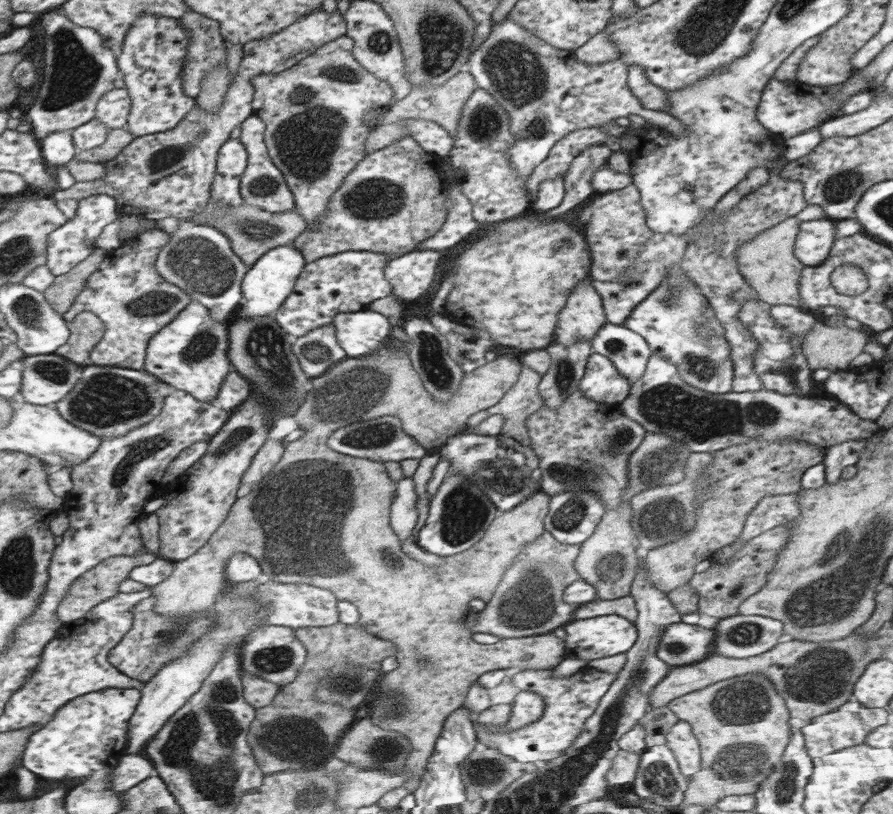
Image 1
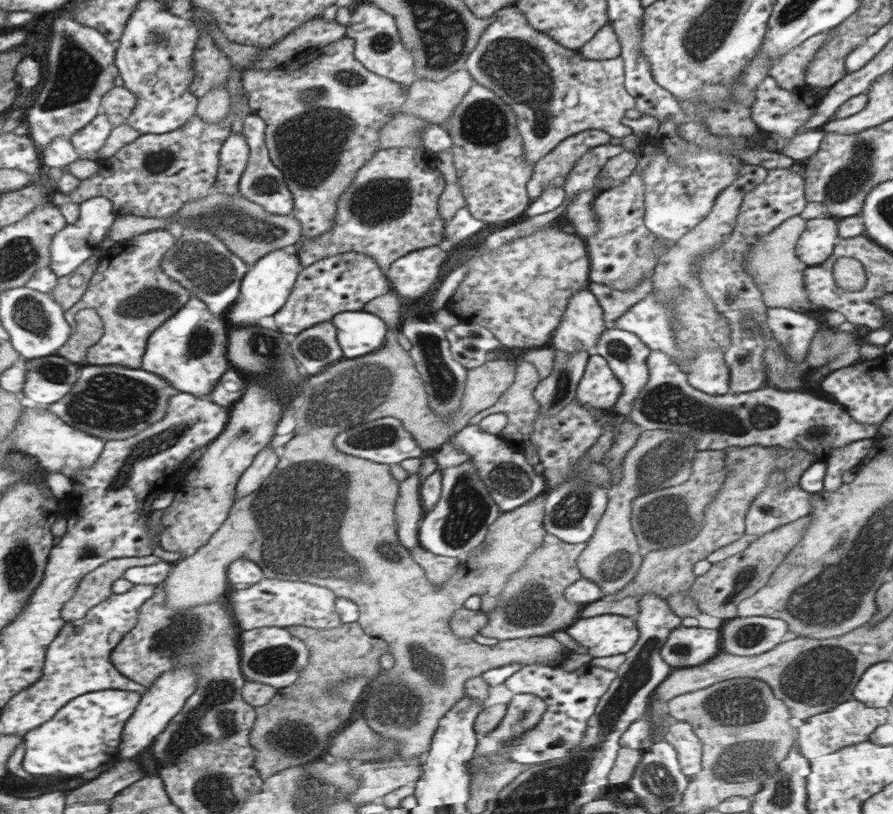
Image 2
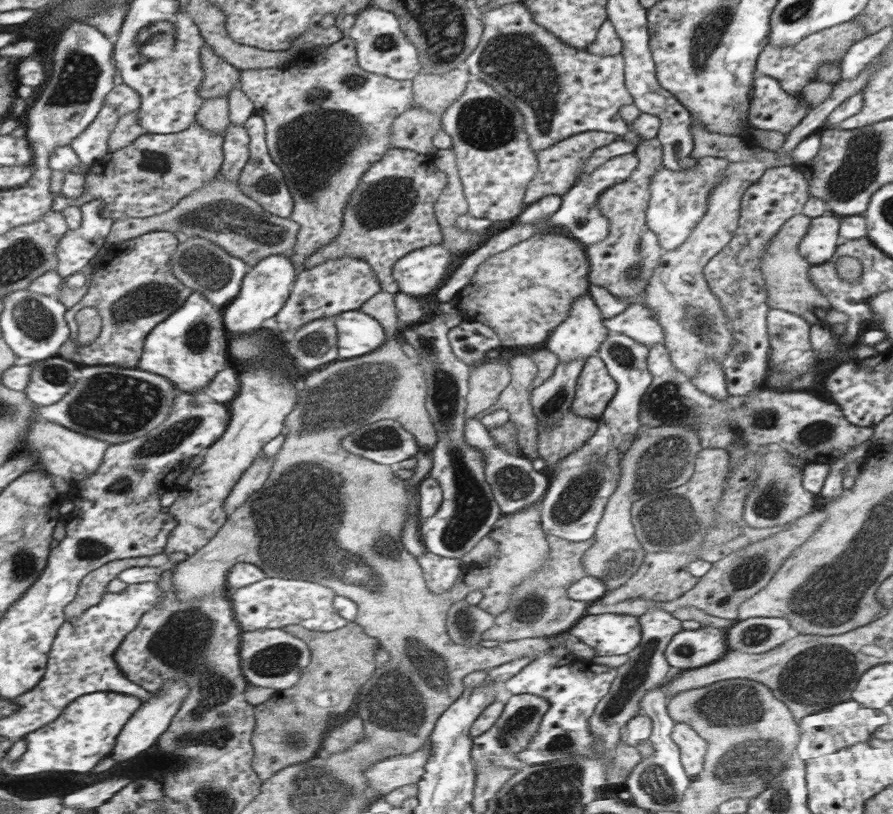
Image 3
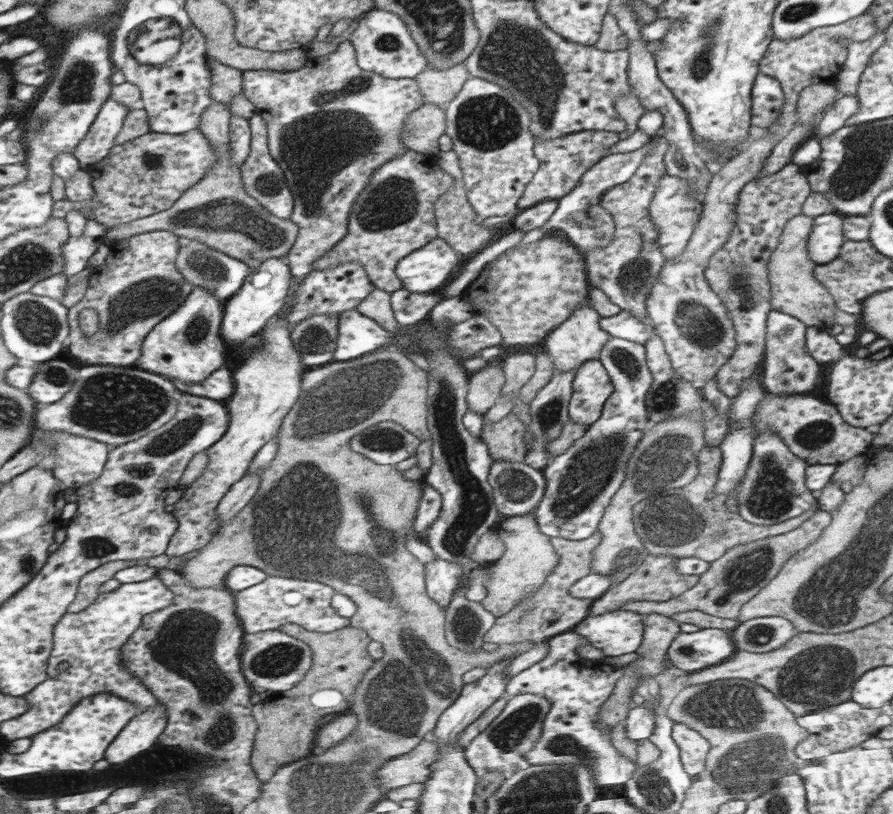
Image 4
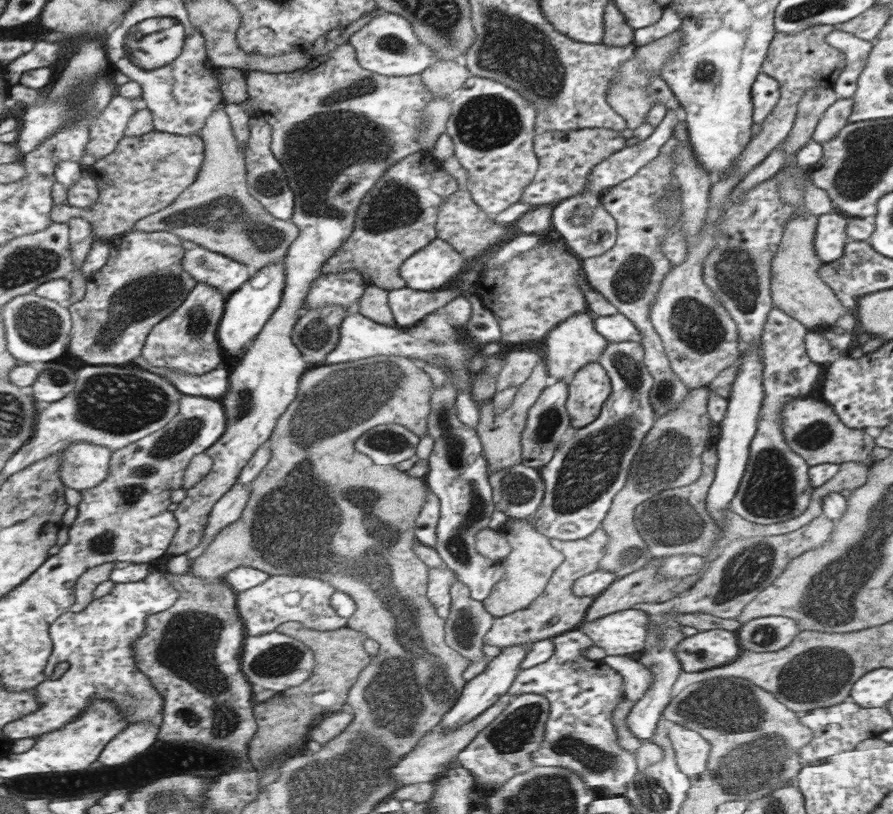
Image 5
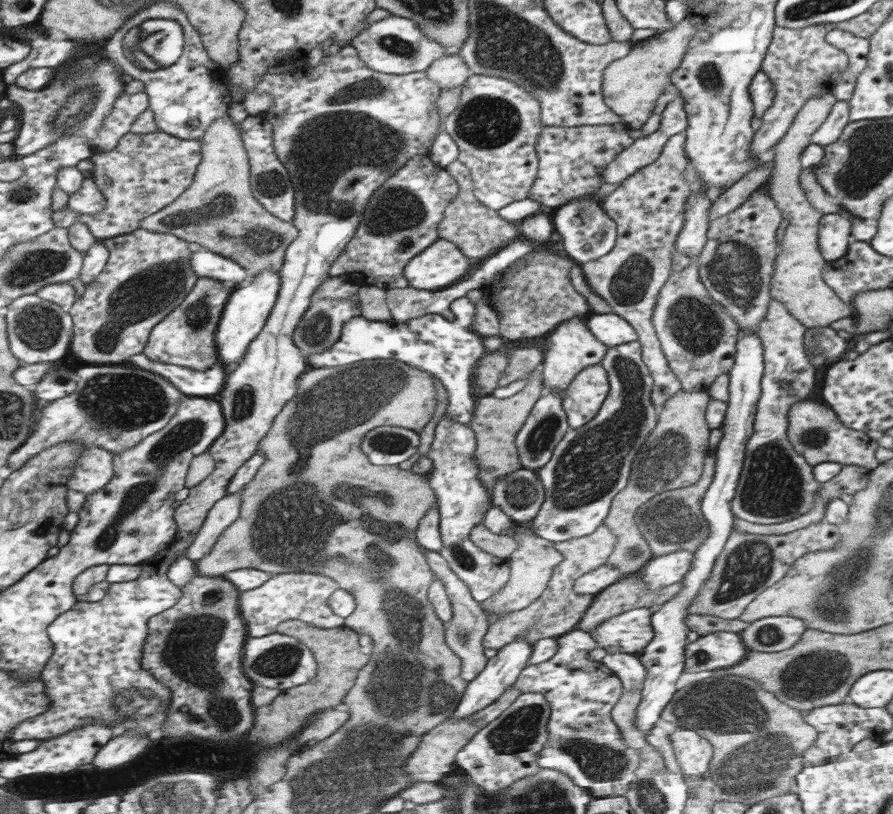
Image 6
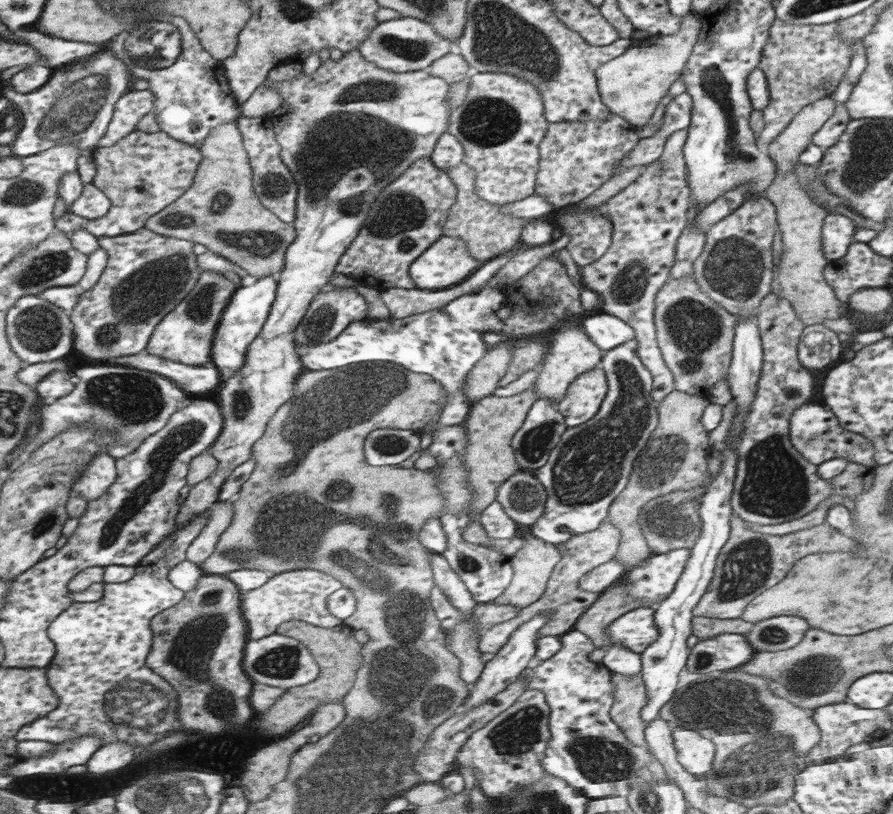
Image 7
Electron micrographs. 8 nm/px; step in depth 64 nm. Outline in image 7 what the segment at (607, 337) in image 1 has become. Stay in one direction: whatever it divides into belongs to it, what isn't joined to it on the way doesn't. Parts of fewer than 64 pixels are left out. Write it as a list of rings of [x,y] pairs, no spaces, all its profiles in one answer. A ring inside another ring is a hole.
[[[637,340],[619,344],[603,354],[599,368],[607,378],[607,398],[599,414],[577,428],[567,428],[559,444],[547,456],[547,464],[533,472],[535,480],[543,484],[547,502],[539,522],[531,526],[531,534],[545,544],[567,544],[575,536],[595,532],[609,516],[613,500],[625,490],[631,462],[637,452],[649,442],[649,434],[659,424],[659,404],[651,398],[653,378],[637,356]]]

